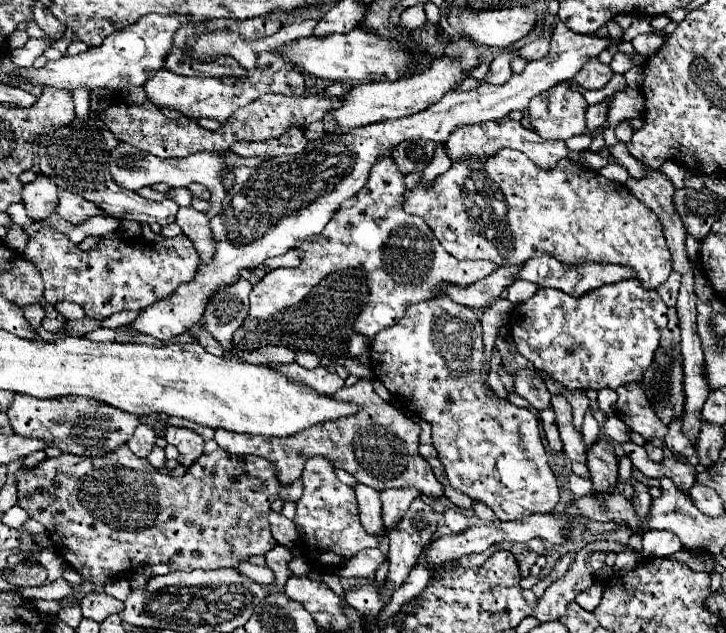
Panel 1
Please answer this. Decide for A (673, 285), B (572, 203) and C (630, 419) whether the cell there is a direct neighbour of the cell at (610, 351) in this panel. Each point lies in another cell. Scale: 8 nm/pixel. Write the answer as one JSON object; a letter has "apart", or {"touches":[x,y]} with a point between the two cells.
{"A":{"touches":[661,299]},"B":{"touches":[642,286]},"C":{"touches":[628,382]}}

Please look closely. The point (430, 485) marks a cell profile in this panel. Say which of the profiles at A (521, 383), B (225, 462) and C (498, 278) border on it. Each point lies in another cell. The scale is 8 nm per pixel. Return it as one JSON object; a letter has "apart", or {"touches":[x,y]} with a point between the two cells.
{"A":"apart","B":{"touches":[259,456]},"C":"apart"}

